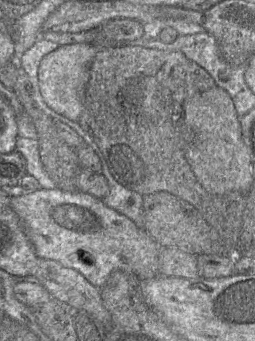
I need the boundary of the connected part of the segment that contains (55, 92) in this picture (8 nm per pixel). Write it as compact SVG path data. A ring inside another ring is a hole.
M72 43L61 45L42 58L38 84L41 96L50 109L78 123L89 79L89 67L98 50L99 48L90 43Z

